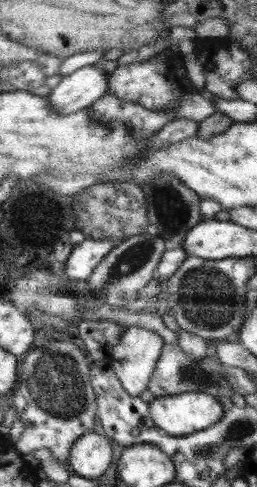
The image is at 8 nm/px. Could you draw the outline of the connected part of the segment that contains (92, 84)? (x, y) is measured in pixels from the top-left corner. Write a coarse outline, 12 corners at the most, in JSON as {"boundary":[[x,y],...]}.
{"boundary":[[87,65],[62,76],[47,97],[67,115],[107,91],[107,74]]}

